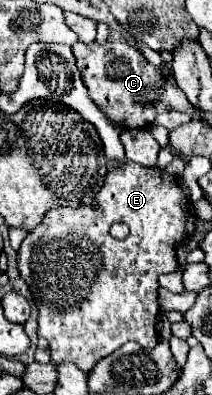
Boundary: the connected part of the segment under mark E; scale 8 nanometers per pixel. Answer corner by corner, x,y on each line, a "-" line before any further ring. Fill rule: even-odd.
136,163
112,169
106,175
96,199
96,207
82,205
78,209
50,209
42,225
28,233
18,249
20,277
28,283
38,307
38,335
50,343
54,363
74,363
84,373
90,373
100,359
120,349
128,341
138,341
146,349
158,345
158,333
154,329
160,311
156,293
158,277
162,273
176,271
176,245
196,229
190,199
166,171
-
114,221
122,221
130,227
130,235
126,239
114,241
114,237
110,237
108,229

